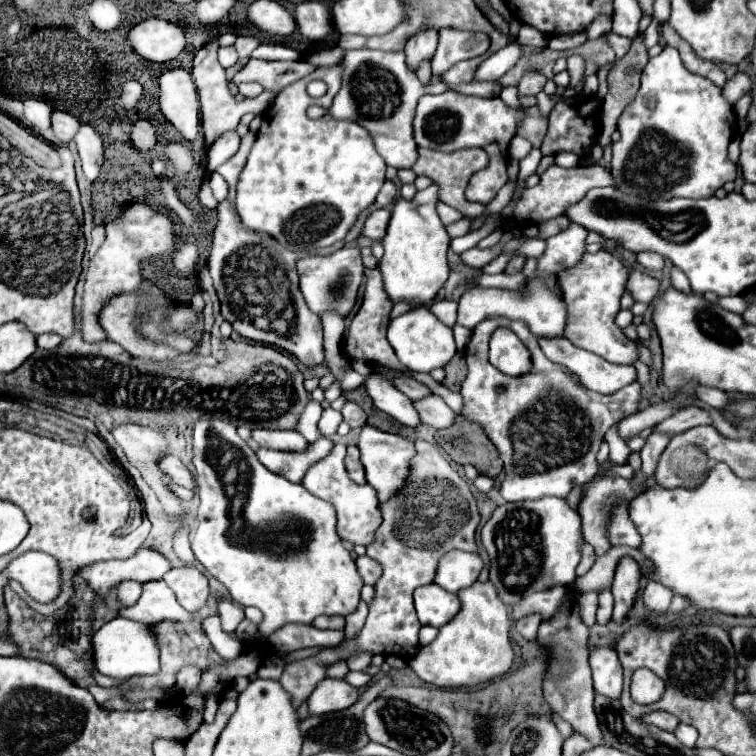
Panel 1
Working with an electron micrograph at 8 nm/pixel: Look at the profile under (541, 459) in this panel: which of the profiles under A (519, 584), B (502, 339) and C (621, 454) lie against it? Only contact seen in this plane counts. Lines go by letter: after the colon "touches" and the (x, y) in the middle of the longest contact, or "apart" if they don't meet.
A: touches (537, 499)
B: touches (523, 345)
C: touches (607, 430)

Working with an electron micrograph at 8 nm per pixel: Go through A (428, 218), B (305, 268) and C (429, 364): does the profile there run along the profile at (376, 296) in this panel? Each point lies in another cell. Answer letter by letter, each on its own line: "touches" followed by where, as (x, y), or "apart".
A: touches (383, 286)
B: touches (362, 276)
C: touches (393, 348)

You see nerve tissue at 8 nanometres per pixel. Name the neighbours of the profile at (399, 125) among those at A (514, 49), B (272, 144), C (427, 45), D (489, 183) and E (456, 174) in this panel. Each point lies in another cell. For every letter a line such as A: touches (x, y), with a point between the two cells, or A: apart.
A: touches (486, 80)
B: touches (353, 120)
C: touches (407, 60)
D: touches (442, 93)
E: touches (416, 158)

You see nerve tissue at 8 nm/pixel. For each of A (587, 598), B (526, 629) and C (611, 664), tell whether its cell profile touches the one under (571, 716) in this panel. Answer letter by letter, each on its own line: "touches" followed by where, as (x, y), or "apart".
A: touches (579, 612)
B: touches (538, 629)
C: touches (590, 673)

